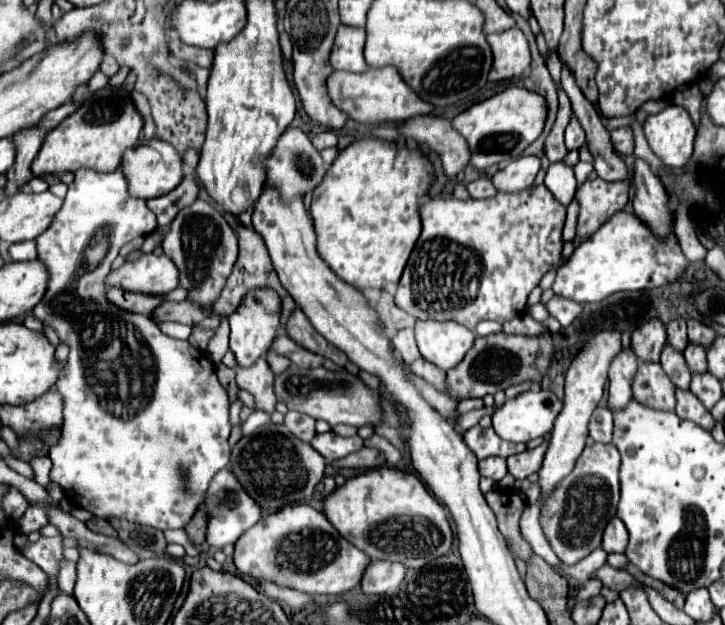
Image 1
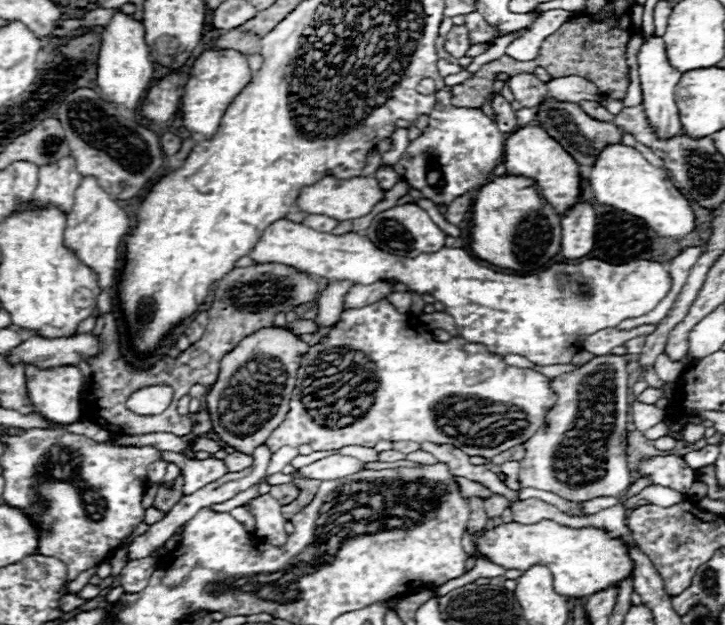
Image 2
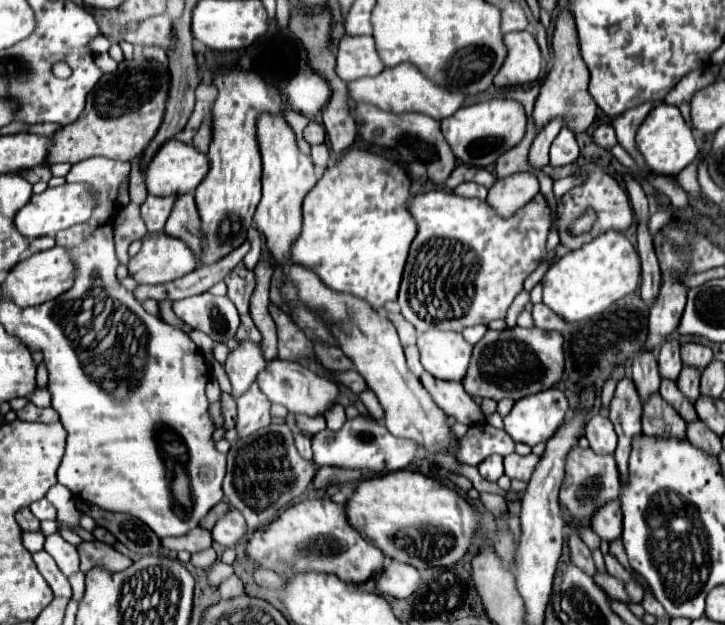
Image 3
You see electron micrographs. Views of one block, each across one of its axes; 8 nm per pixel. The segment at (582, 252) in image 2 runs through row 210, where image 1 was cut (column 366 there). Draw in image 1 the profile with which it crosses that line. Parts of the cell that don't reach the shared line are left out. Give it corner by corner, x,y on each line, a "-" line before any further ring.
370,562
364,570
360,588
364,594
388,594
404,580
406,568
396,562

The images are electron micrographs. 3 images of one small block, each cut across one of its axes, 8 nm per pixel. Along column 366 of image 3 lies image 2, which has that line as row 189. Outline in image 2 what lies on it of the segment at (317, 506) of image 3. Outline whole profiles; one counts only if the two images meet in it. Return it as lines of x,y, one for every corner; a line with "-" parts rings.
522,126
518,132
512,132
504,148
504,164
508,174
528,176
538,182
540,194
554,206
558,214
566,212
580,200
580,172
574,158
548,136
542,126

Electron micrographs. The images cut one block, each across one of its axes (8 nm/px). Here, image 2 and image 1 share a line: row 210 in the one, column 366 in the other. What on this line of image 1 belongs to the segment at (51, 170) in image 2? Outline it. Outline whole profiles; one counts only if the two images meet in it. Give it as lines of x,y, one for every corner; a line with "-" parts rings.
340,26
336,32
336,42
332,46
332,68
334,70
348,70
348,72
366,72
370,66
364,60
364,28

